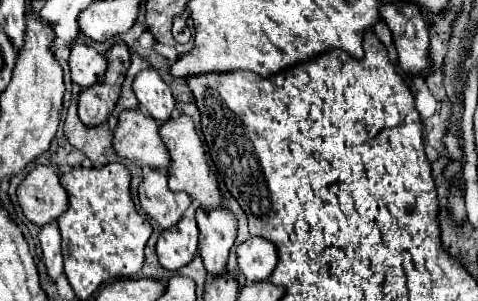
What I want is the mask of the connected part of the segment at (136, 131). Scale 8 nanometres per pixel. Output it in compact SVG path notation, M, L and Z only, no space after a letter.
M143 109L121 111L113 135L117 155L145 169L169 169L169 153L157 127L157 121Z

